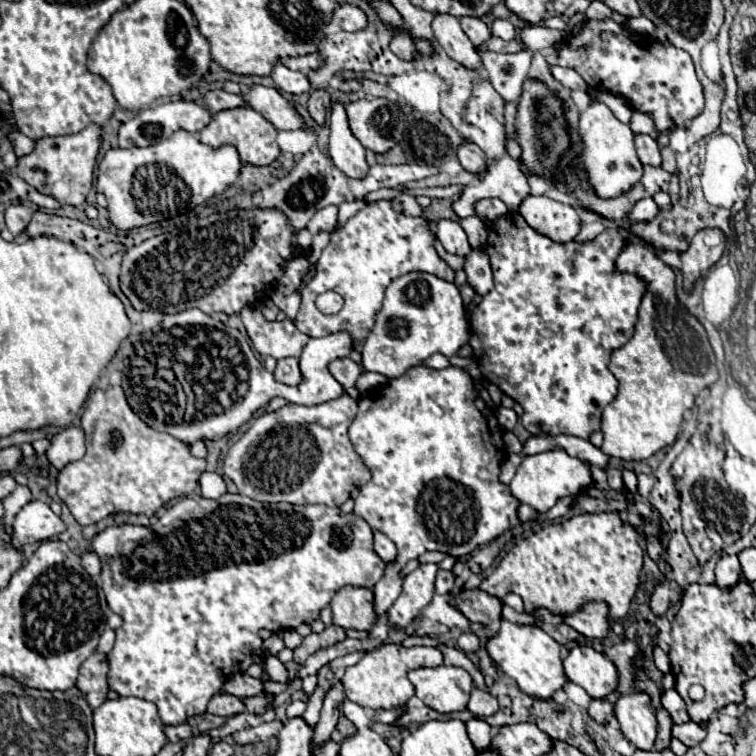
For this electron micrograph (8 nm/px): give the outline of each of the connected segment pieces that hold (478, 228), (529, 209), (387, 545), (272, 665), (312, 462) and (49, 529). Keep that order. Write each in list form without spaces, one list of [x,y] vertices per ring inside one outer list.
[[[470,216],[466,220],[460,220],[460,224],[462,224],[473,249],[482,248],[487,244],[488,227],[480,218]]]
[[[528,196],[520,206],[522,218],[542,236],[566,244],[580,230],[580,218],[572,206],[546,196]]]
[[[374,530],[374,550],[384,562],[388,562],[388,560],[392,560],[396,556],[394,542],[386,534],[382,534],[380,530]]]
[[[266,656],[266,668],[268,668],[268,674],[270,674],[270,678],[274,682],[280,682],[280,684],[290,682],[290,676],[288,676],[286,666],[276,656]]]
[[[348,394],[316,404],[286,404],[254,420],[242,446],[230,446],[224,466],[240,472],[224,472],[240,490],[258,502],[326,504],[342,506],[354,486],[370,480],[372,472],[360,460],[348,438],[348,428],[358,412],[358,402]]]
[[[32,500],[28,502],[14,520],[14,536],[12,546],[22,548],[26,544],[46,540],[48,536],[56,536],[66,530],[66,524],[60,516],[56,516],[48,504]]]

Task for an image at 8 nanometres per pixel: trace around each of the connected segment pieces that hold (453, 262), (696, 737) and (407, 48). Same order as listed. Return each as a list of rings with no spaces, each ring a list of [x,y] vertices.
[[[435,238],[434,247],[438,252],[438,255],[454,270],[457,271],[461,269],[464,264],[464,257],[451,255],[447,253],[444,249],[442,244],[440,244],[439,240]]]
[[[686,722],[686,724],[680,724],[680,726],[674,726],[672,728],[672,736],[678,738],[682,744],[686,744],[688,748],[700,744],[706,736],[706,730],[702,726],[698,726],[696,722]]]
[[[402,32],[394,36],[394,40],[390,42],[390,48],[394,54],[398,54],[404,60],[412,60],[418,52],[430,52],[430,44],[426,40],[412,40]]]

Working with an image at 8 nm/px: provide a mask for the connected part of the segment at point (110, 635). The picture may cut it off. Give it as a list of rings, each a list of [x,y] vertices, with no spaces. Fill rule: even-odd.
[[[106,628],[106,632],[100,636],[98,652],[104,652],[104,654],[108,654],[108,652],[112,650],[112,646],[114,646],[114,638],[116,638],[114,630],[112,630],[112,628]]]

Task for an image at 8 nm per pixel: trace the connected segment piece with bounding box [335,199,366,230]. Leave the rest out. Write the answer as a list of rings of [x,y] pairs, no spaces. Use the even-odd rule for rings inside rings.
[[[362,199],[347,201],[338,206],[339,208],[338,224],[335,230],[341,228],[346,223],[346,220],[348,220],[348,218],[354,216],[356,212],[360,211],[365,206],[366,204]]]

